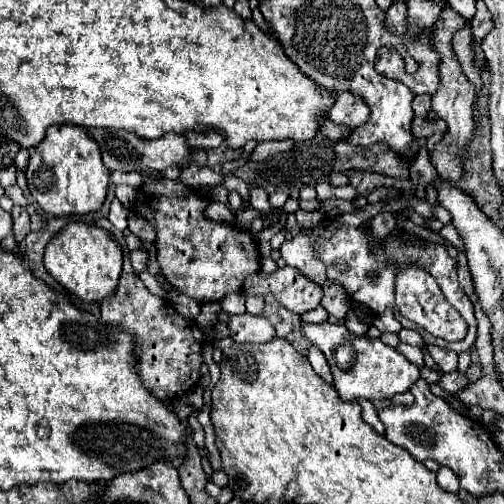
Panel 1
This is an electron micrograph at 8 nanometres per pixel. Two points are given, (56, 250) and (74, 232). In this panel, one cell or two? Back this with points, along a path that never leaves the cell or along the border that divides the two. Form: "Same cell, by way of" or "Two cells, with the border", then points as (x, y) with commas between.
Same cell, by way of (57, 245)

